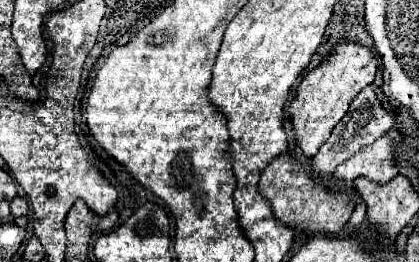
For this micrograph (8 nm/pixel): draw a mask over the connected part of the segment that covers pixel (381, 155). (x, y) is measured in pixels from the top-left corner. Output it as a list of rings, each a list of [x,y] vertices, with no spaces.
[[[393,127],[383,139],[375,141],[371,147],[355,153],[351,159],[341,163],[333,177],[345,183],[353,183],[357,177],[371,179],[375,183],[389,183],[399,171],[393,161],[393,141],[399,139],[399,131]]]

